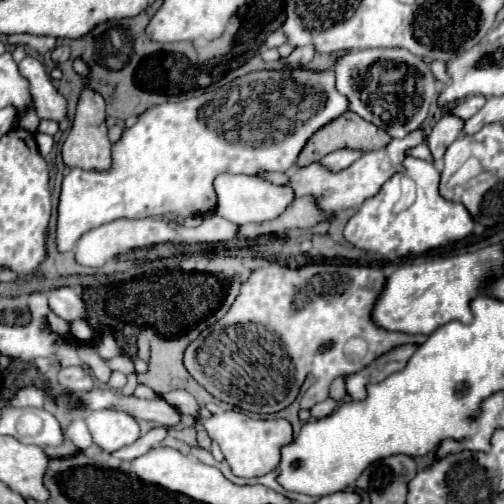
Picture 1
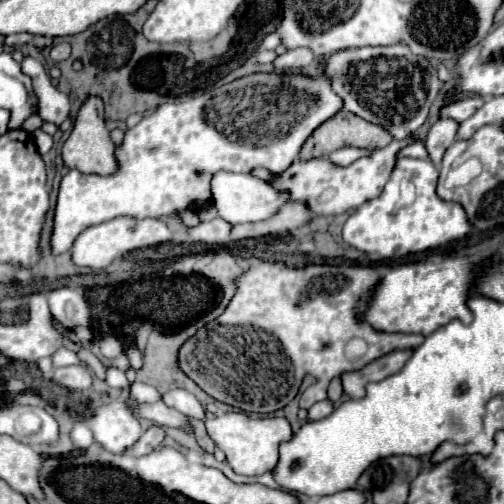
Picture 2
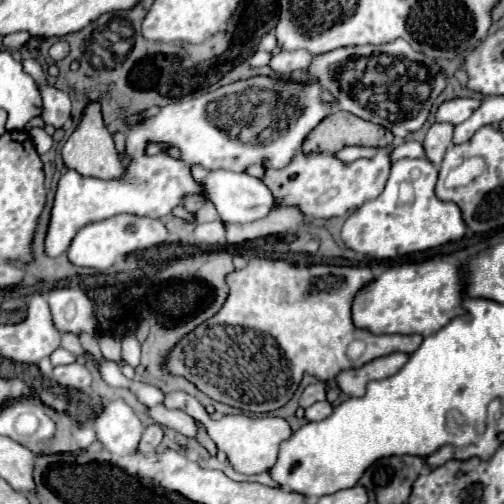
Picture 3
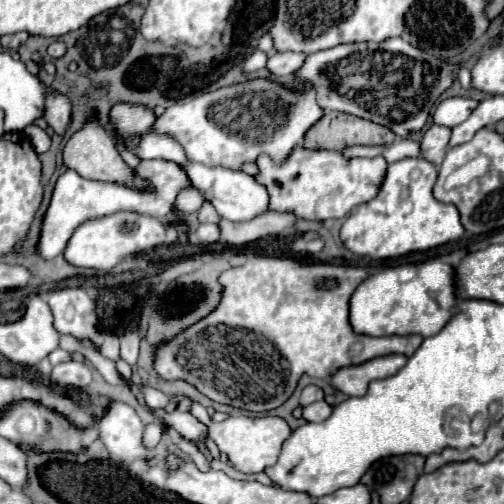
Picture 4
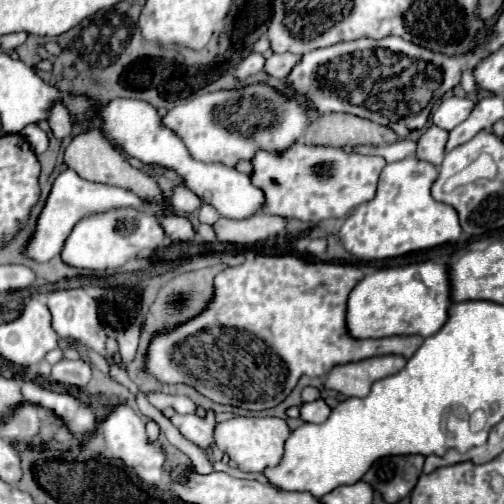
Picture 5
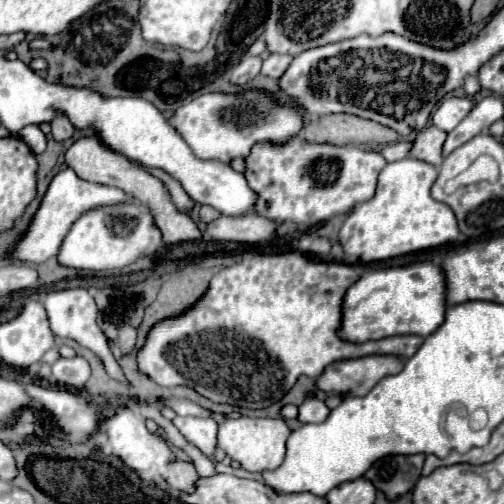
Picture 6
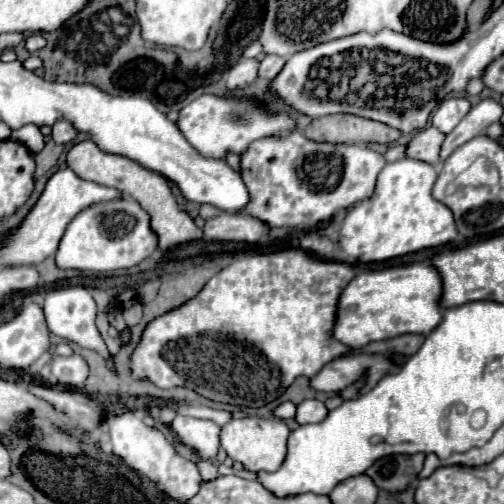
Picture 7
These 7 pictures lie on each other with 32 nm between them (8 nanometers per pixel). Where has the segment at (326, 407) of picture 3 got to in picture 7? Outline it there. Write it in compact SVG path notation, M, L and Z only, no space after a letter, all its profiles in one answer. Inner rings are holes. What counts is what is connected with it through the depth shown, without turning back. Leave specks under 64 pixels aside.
M304 400L298 406L296 412L296 422L298 424L310 424L310 422L322 422L326 418L328 410L320 400Z

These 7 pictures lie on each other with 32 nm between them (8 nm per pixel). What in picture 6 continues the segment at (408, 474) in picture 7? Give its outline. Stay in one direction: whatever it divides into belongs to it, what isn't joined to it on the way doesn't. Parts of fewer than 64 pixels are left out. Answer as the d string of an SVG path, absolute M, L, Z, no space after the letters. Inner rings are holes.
M424 454L386 456L374 462L372 468L364 474L364 478L370 480L376 490L384 492L388 500L396 500L398 496L404 496L414 488L416 480L422 474L424 458Z

